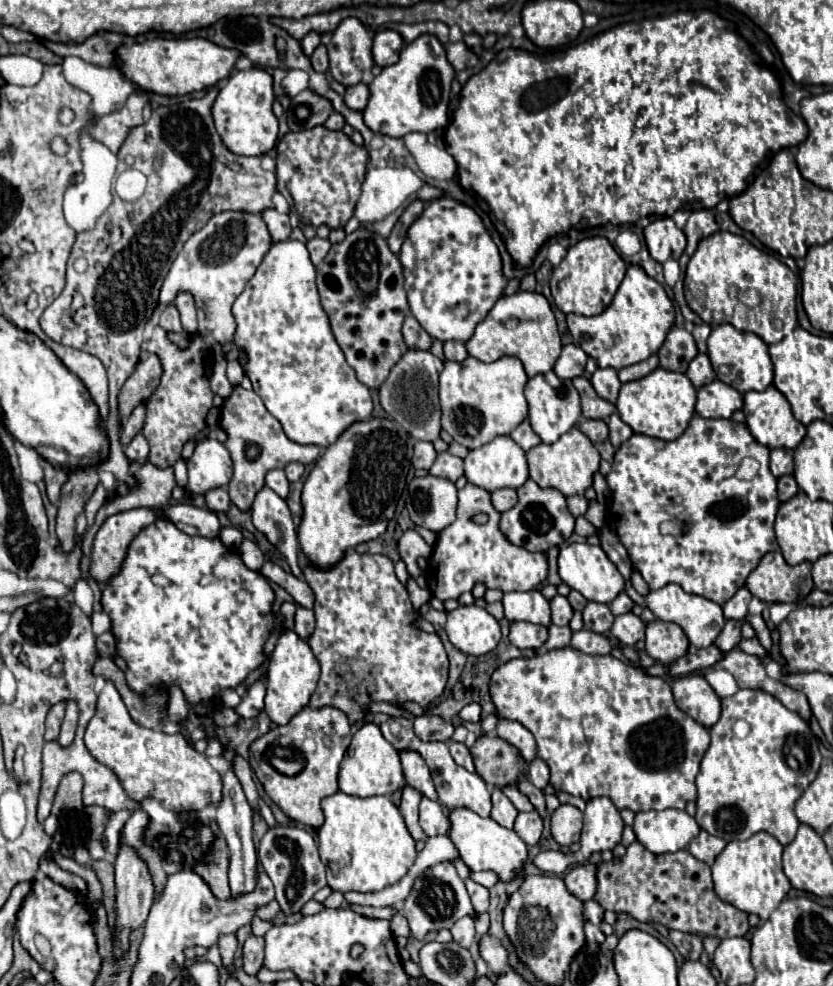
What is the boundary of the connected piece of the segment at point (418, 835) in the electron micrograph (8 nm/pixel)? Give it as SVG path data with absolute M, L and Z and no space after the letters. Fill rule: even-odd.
M407 784L407 786L403 788L403 798L401 798L401 806L399 806L399 810L401 810L403 818L405 818L405 824L407 824L411 836L413 836L415 840L425 840L425 838L427 838L427 836L423 834L423 830L419 828L419 820L417 820L417 808L419 808L421 798L423 798L423 794L421 794L419 790L415 790L413 786Z

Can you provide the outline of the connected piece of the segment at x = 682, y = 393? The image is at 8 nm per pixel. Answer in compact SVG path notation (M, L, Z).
M655 368L653 372L649 372L639 380L621 384L615 406L621 420L629 424L633 432L659 436L661 440L675 440L675 436L679 436L679 432L687 428L687 420L691 420L691 416L695 414L695 396L697 390L685 374Z

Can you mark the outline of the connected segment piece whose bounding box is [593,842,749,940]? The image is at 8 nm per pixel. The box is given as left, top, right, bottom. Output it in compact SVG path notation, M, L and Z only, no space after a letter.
M633 842L627 846L625 856L613 858L613 860L601 860L597 864L597 892L595 900L605 908L613 912L627 912L633 918L641 922L661 922L669 930L681 930L681 932L695 932L701 938L715 936L715 938L731 938L731 936L745 936L749 930L747 914L743 910L737 910L733 904L723 902L715 890L711 880L711 868L697 860L689 850L679 850L675 854L653 854L639 842Z

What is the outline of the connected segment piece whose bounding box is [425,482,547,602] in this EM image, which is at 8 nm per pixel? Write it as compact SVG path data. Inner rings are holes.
M467 482L463 490L459 490L459 506L457 506L457 520L447 526L445 530L439 532L439 538L433 546L433 554L429 558L429 566L425 572L427 578L427 588L431 590L431 594L439 600L451 600L451 598L459 598L463 592L469 592L477 582L483 582L487 588L501 588L503 592L511 592L511 590L535 590L545 578L547 578L547 558L543 552L527 552L525 548L515 548L513 544L507 544L507 540L503 540L503 534L499 532L499 512L495 512L495 508L491 508L491 496L487 490ZM477 512L487 512L489 514L489 522L487 524L475 524L471 520L473 514Z

